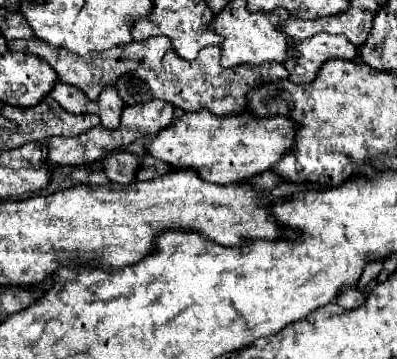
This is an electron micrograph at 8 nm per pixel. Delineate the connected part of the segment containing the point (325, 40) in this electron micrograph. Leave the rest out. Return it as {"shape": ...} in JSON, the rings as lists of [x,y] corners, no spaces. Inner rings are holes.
{"shape":[[[325,32],[316,34],[310,40],[298,40],[294,48],[294,56],[284,62],[286,70],[290,72],[290,82],[306,84],[312,82],[326,60],[342,58],[354,60],[356,46],[346,40],[346,36],[332,35]]]}

